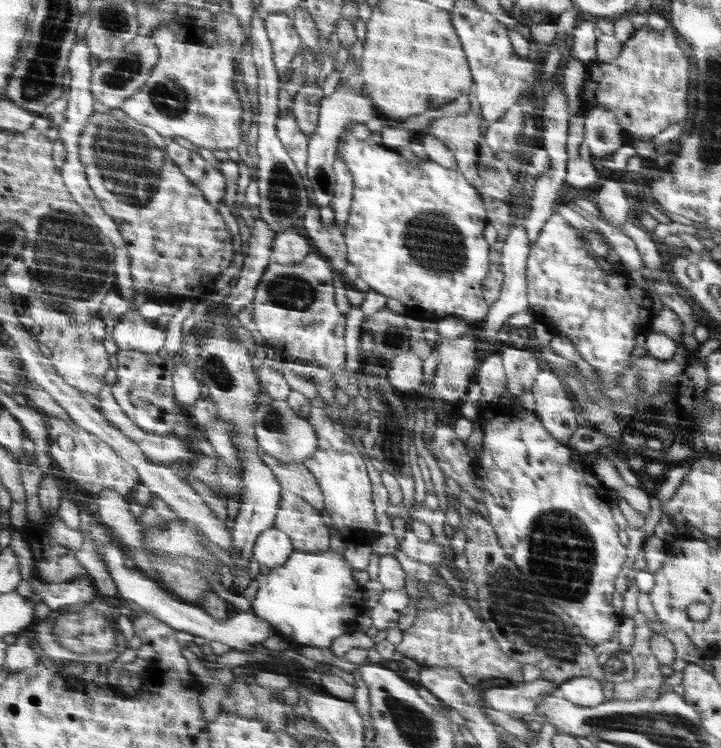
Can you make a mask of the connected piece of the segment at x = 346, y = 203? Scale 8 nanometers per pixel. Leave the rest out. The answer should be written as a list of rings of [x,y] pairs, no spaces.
[[[337,148],[333,169],[336,175],[336,184],[334,192],[334,200],[329,204],[334,212],[335,224],[341,228],[341,232],[345,232],[347,220],[349,220],[349,212],[351,203],[353,202],[353,176],[349,173],[348,167],[345,166],[343,160],[337,156]]]

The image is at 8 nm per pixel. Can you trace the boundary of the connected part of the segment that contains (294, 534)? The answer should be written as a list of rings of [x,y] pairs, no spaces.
[[[282,489],[274,527],[291,538],[296,551],[326,552],[330,546],[330,530],[320,512],[293,492]]]

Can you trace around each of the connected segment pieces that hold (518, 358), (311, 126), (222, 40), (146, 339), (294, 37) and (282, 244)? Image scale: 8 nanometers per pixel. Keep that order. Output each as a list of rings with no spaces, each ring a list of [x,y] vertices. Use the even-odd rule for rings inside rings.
[[[508,346],[500,352],[506,375],[508,394],[520,398],[531,393],[536,375],[543,368],[534,355],[534,347],[528,346],[528,352],[514,346]]]
[[[306,83],[294,97],[292,112],[299,127],[311,138],[319,119],[319,104],[323,99],[322,89],[316,83]]]
[[[220,11],[212,15],[211,26],[206,27],[202,21],[190,17],[177,16],[177,21],[156,25],[149,31],[149,37],[158,49],[158,62],[152,68],[146,86],[136,94],[124,100],[120,110],[124,110],[130,118],[156,128],[162,136],[182,136],[196,146],[208,150],[236,149],[240,144],[240,116],[242,104],[234,90],[234,74],[236,64],[240,60],[242,44],[246,41],[247,34],[239,18],[232,11]]]
[[[128,312],[114,325],[108,336],[114,349],[158,352],[165,343],[165,332],[137,312]]]
[[[273,12],[265,19],[267,36],[271,39],[271,48],[274,50],[275,67],[279,69],[280,84],[289,80],[289,66],[296,56],[302,42],[299,33],[295,31],[294,20],[291,14]]]
[[[285,228],[276,233],[270,253],[270,262],[296,264],[311,251],[312,242],[302,230]]]

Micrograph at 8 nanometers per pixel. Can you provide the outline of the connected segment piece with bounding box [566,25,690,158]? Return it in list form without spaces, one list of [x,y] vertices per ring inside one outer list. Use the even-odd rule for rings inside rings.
[[[644,25],[634,31],[634,34],[623,44],[620,55],[612,62],[594,60],[588,63],[585,70],[583,87],[580,92],[582,105],[578,113],[573,114],[569,120],[569,131],[566,141],[567,158],[576,156],[576,148],[582,144],[584,138],[584,117],[592,107],[607,108],[618,119],[618,124],[623,130],[623,136],[632,140],[652,139],[660,134],[667,126],[684,121],[688,114],[688,80],[690,80],[689,55],[682,50],[678,42],[677,32],[671,25],[663,31],[656,31],[650,25]]]

